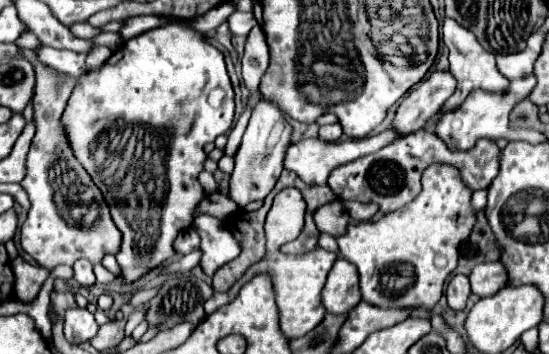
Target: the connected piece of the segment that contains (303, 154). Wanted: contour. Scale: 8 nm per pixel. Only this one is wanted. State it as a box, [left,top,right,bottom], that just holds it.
[284,128,404,184]

